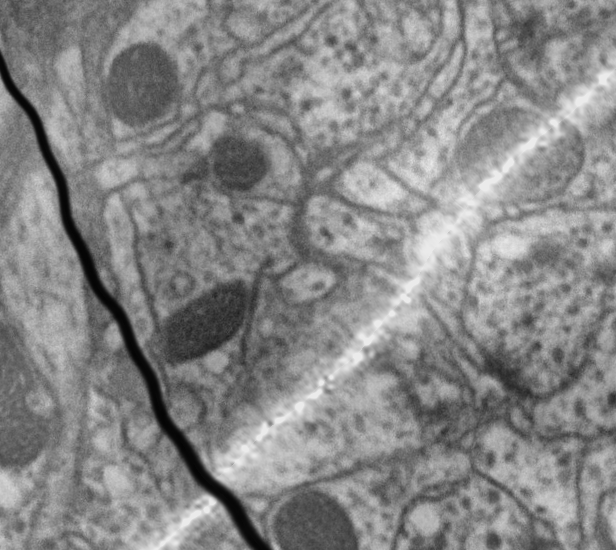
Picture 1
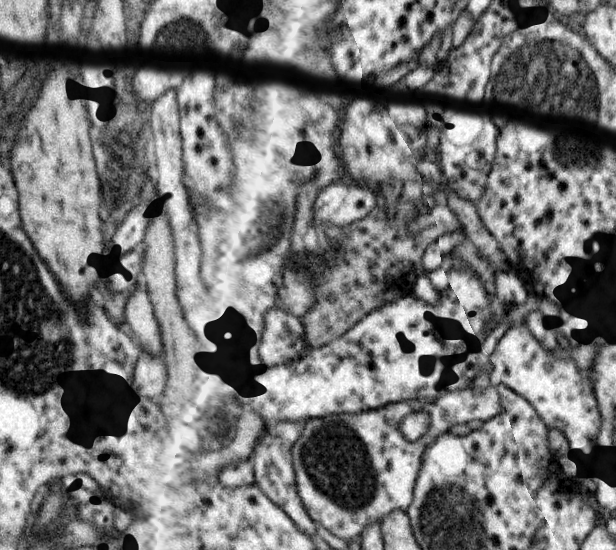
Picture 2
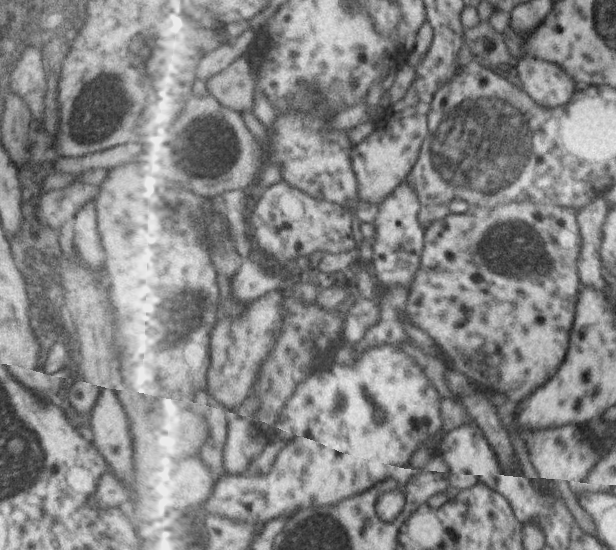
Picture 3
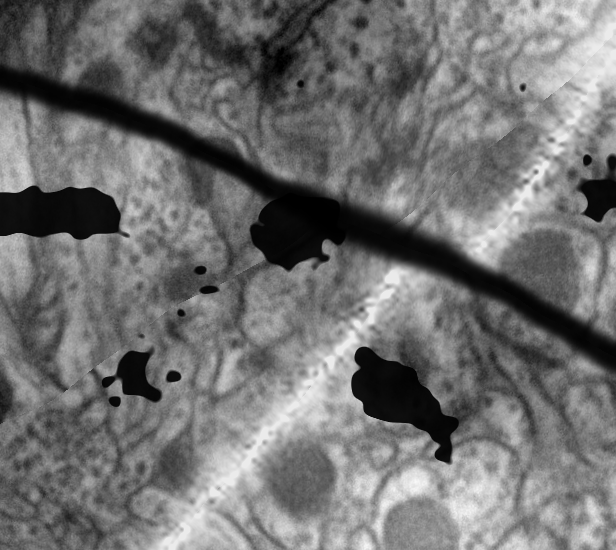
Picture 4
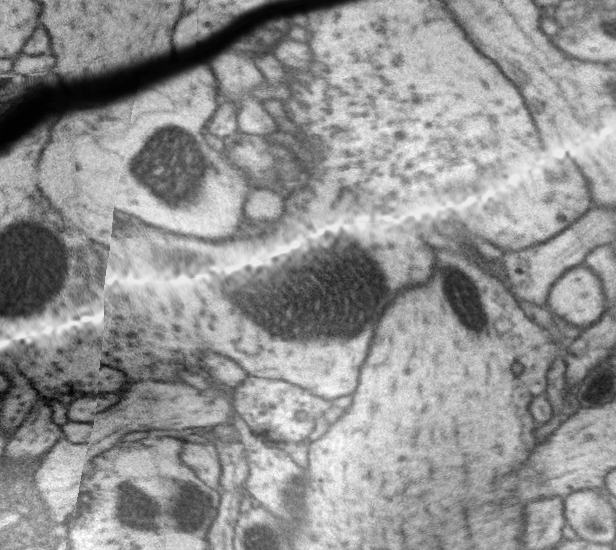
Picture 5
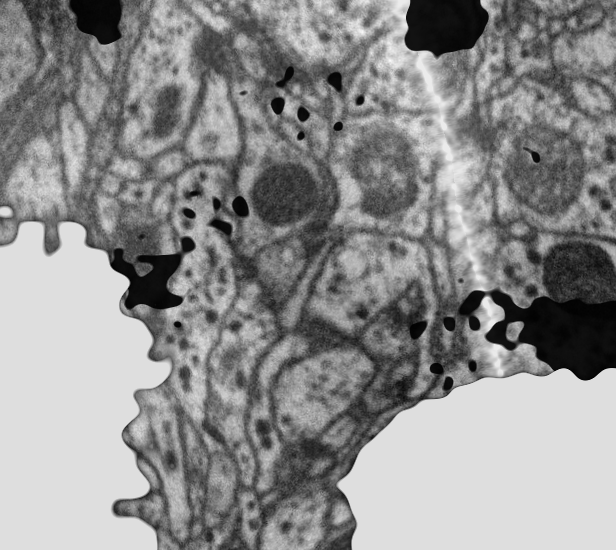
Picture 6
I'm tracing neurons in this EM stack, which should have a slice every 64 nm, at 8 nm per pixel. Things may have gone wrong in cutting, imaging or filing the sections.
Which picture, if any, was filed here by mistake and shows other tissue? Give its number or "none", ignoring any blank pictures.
5

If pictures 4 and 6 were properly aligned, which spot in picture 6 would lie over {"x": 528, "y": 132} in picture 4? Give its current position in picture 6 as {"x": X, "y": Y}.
{"x": 550, "y": 130}

